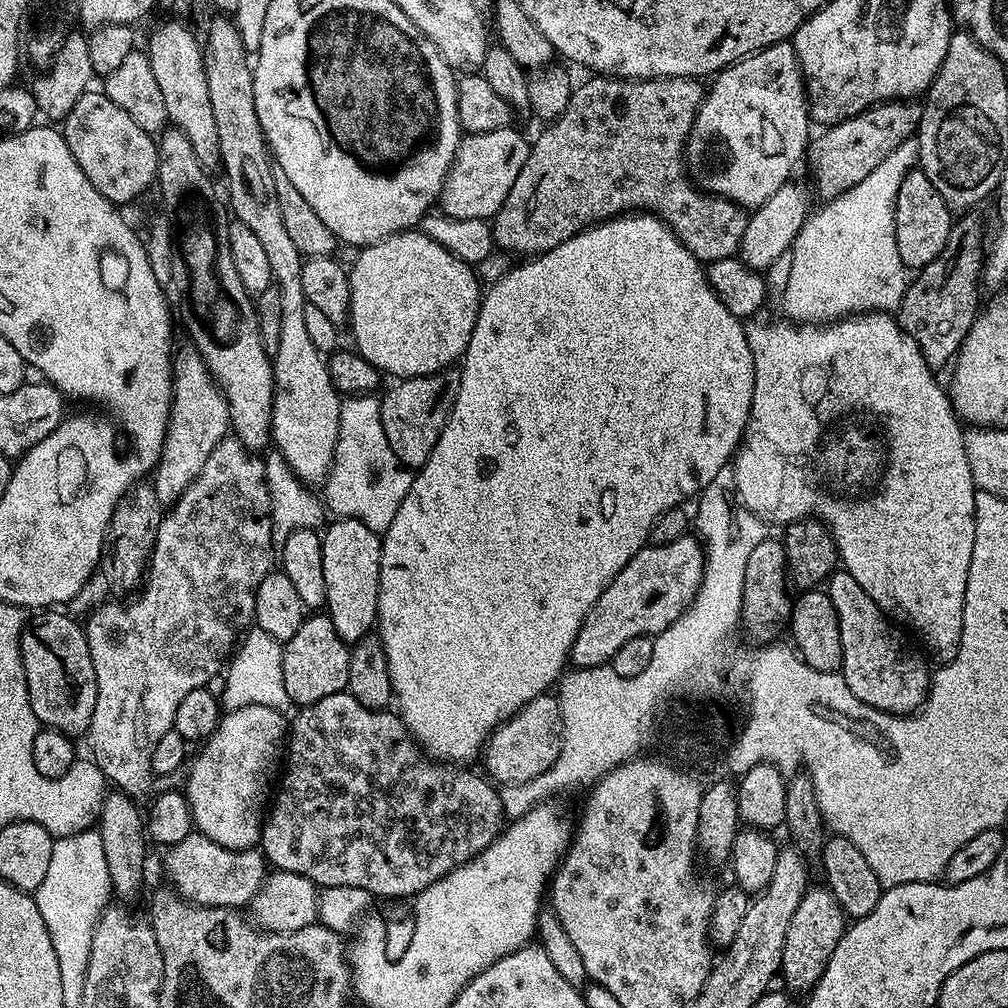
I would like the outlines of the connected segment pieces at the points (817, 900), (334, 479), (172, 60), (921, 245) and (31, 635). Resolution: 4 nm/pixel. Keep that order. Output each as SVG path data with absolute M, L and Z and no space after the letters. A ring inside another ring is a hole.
M826 886L809 887L802 902L798 902L798 910L794 910L794 918L790 918L786 943L782 946L780 976L784 980L783 987L789 993L807 994L812 991L812 987L822 978L838 942L844 937L845 927L844 911L832 891Z
M375 395L349 396L340 405L340 425L332 468L322 485L322 500L336 518L361 520L370 530L382 534L394 522L398 506L412 485L413 473L390 450L382 430L380 400Z
M168 18L148 36L146 51L150 70L154 70L154 79L162 89L162 98L166 102L166 114L171 127L178 128L190 138L198 162L212 170L220 164L218 130L214 126L214 106L210 106L210 86L206 86L206 66L201 41L183 24L183 19Z
M913 170L906 174L902 186L898 186L896 195L896 213L894 214L894 230L898 242L898 254L895 259L911 270L925 268L938 254L942 254L942 246L946 246L946 238L950 238L950 230L954 223L953 209L934 190L934 182L926 178L926 174Z
M40 610L36 616L24 625L24 633L20 639L22 650L22 666L26 670L26 686L30 706L34 710L37 721L43 727L64 732L70 737L80 738L90 726L90 718L94 718L94 702L98 702L98 678L94 674L94 662L90 658L88 633L85 625L80 624L64 610Z

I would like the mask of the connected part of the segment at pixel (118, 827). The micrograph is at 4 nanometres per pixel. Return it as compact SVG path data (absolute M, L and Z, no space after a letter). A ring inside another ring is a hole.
M119 790L109 791L104 798L100 817L97 820L97 832L102 838L106 857L106 866L110 869L112 891L117 897L132 900L144 884L144 862L148 847L146 820L143 811L136 806L129 793Z

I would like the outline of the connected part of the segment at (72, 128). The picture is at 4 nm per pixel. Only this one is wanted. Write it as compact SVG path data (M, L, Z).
M103 91L84 92L62 122L62 131L66 146L70 146L70 154L74 154L74 162L82 166L82 174L86 174L86 178L94 182L94 190L112 204L125 206L156 184L158 144L153 133L136 125L130 114L114 106Z

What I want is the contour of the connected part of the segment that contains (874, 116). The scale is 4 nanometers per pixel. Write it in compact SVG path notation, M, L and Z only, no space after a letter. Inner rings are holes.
M889 100L874 104L857 116L847 116L845 120L825 127L821 136L813 135L808 142L806 165L812 171L811 183L815 195L817 192L821 196L819 199L827 202L846 194L850 186L858 186L866 174L874 171L890 155L890 150L917 135L920 109L921 105L912 100Z

